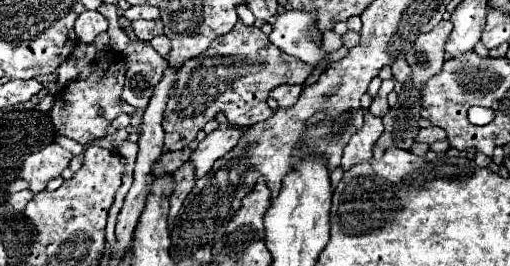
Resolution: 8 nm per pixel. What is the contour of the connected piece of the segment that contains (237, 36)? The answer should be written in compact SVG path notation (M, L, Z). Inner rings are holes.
M237 21L229 33L215 37L213 45L191 61L207 61L207 65L197 65L191 71L189 83L193 83L193 87L187 85L183 91L169 97L163 119L165 147L169 151L187 147L217 113L223 113L227 121L235 125L255 125L273 117L275 111L267 105L269 91L277 85L303 85L311 75L309 65L281 53L261 29L253 29L241 21Z

